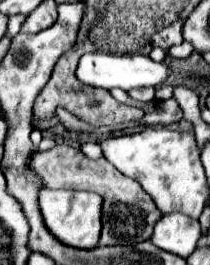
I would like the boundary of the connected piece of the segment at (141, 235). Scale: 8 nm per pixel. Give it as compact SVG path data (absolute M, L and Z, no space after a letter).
M57 145L45 153L35 151L31 157L31 167L41 175L43 187L89 189L103 197L103 231L99 245L147 241L153 233L157 219L161 217L159 209L153 205L153 199L143 191L137 181L121 175L107 159L91 161L71 145Z

